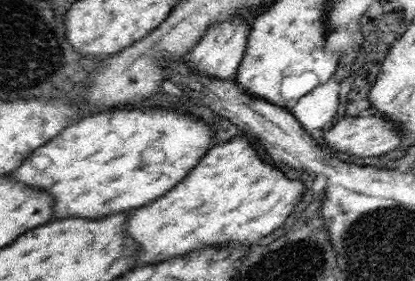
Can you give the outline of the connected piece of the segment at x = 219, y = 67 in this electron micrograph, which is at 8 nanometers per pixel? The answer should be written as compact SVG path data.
M244 17L232 18L232 20L222 20L216 24L210 24L204 36L194 44L194 48L188 53L188 67L197 74L205 74L212 78L228 80L232 74L237 73L247 49L248 31Z

